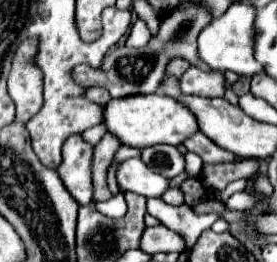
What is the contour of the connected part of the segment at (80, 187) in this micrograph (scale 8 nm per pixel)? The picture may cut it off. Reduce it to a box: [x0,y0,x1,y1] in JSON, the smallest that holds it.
[57,134,93,204]

